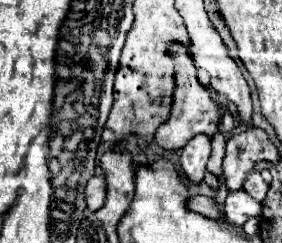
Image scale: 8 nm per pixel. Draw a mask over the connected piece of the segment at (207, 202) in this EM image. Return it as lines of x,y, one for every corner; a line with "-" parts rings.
192,196
192,200
188,200
188,208
190,208
192,212
210,216
210,218
214,218
214,220
220,220
220,218
222,218
222,212
218,210
216,200
214,200
214,198
208,198
208,196

